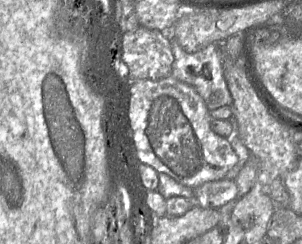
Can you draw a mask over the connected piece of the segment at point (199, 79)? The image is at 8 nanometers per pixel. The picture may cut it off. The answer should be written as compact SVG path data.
M171 41L171 48L174 61L170 76L192 86L210 111L232 105L219 44L210 44L195 53L184 51L175 41Z

